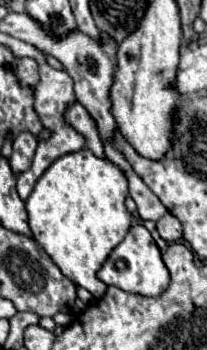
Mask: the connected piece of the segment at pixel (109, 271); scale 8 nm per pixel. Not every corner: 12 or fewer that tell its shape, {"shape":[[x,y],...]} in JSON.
{"shape":[[141,223],[97,277],[127,293],[159,297],[169,269]]}

